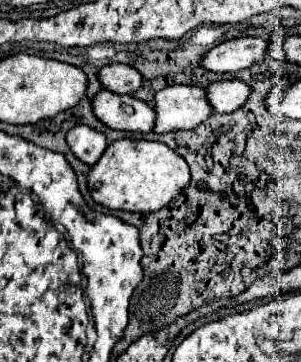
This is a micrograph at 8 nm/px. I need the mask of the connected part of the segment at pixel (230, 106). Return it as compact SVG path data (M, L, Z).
M219 80L219 82L211 82L205 88L209 106L215 112L239 110L239 106L243 106L243 102L247 100L249 92L251 92L249 86L239 80Z

